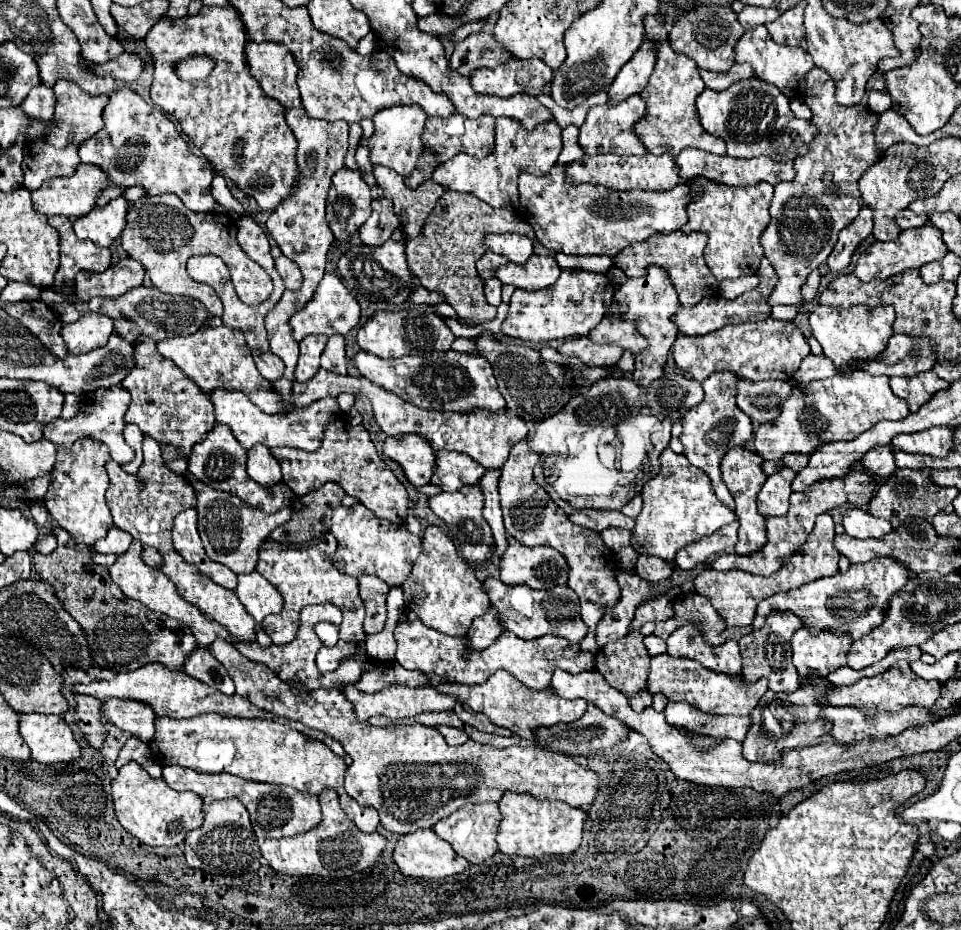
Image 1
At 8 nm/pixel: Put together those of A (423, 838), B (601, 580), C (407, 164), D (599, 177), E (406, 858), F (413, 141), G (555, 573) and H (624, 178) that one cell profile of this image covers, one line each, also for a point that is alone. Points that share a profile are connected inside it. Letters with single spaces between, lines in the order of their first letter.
A E
B
C F
D H
G

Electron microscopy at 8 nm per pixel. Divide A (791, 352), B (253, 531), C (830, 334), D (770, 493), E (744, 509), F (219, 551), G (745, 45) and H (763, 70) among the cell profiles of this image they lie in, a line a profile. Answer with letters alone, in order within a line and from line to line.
A
B F
C
D
E
G H

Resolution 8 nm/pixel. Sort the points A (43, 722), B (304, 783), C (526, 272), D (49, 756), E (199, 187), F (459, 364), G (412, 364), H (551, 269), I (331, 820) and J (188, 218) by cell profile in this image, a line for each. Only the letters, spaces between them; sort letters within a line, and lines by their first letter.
A D
B
C H
E
F G
I
J

